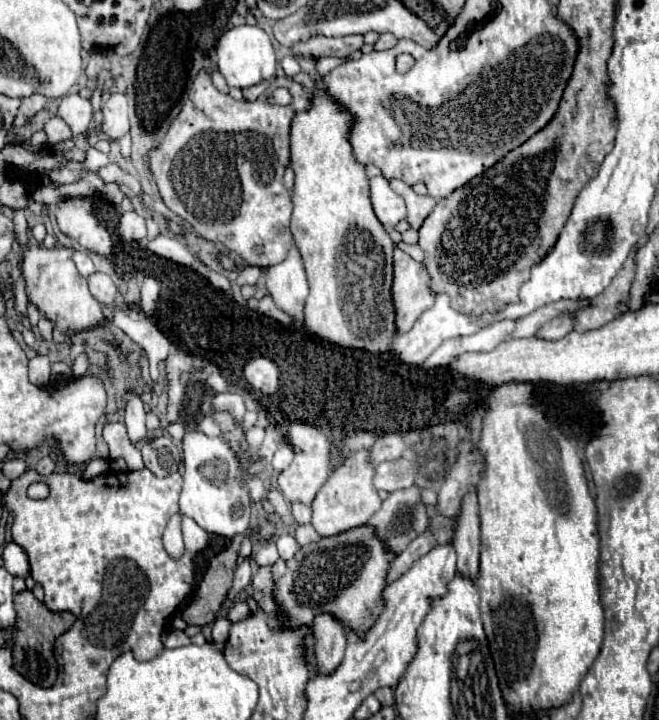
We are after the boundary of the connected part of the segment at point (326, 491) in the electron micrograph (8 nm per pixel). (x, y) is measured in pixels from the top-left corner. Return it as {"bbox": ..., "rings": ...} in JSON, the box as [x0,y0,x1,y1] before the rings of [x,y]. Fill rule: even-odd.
{"bbox":[311,431,383,537],"rings":[[[355,431],[355,433],[345,435],[341,443],[343,463],[329,475],[329,479],[317,491],[313,505],[311,505],[313,509],[311,525],[321,537],[329,537],[329,535],[353,529],[357,525],[363,525],[381,509],[383,499],[379,497],[379,491],[373,487],[375,465],[371,463],[371,447],[375,439],[377,435],[369,431]]]}

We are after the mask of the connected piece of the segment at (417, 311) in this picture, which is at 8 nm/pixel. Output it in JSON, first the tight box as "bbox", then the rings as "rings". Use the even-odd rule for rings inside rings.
{"bbox":[391,247,435,335],"rings":[[[395,247],[393,257],[391,297],[395,307],[395,335],[407,333],[419,315],[431,309],[435,301],[435,295],[427,285],[427,271],[399,247]]]}

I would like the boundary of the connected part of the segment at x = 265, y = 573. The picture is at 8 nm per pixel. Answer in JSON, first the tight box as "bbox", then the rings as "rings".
{"bbox":[253,567,277,615],"rings":[[[259,567],[257,575],[253,577],[253,597],[269,615],[275,615],[277,611],[273,591],[275,591],[275,579],[271,575],[271,567]]]}

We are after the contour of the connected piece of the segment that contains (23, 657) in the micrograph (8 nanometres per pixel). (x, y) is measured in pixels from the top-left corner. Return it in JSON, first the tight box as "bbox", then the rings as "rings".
{"bbox":[13,589,75,687],"rings":[[[25,589],[15,595],[15,609],[17,609],[17,633],[15,633],[15,643],[13,643],[13,665],[15,669],[29,681],[41,687],[51,687],[57,679],[57,661],[53,657],[53,643],[55,639],[65,633],[73,623],[75,615],[69,611],[49,611],[35,595]]]}

